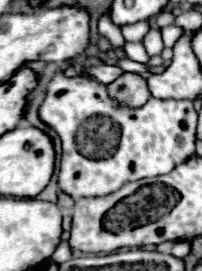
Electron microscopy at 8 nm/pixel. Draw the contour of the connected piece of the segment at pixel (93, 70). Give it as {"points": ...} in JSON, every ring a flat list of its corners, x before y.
{"points":[[93,66,85,68,85,73,98,78,102,84,110,84,110,82,114,82,122,74,122,70,120,70,120,66]]}

